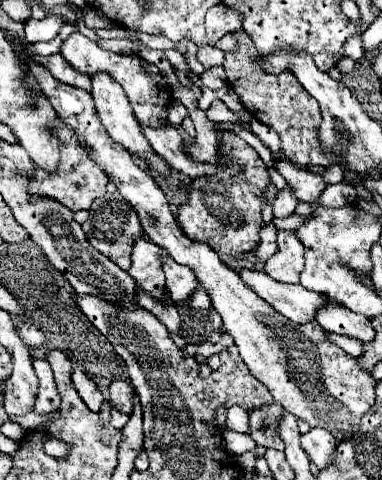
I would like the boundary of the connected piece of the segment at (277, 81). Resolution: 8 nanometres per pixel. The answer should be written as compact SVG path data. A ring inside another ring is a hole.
M236 30L232 32L238 46L236 52L226 52L224 56L224 72L228 78L228 84L232 88L232 92L238 96L238 100L244 104L244 108L260 122L264 122L266 126L270 126L272 130L278 132L280 142L282 142L282 152L284 156L300 166L332 166L336 160L334 156L322 154L318 140L316 140L316 132L320 126L320 108L318 102L300 86L300 82L296 80L296 76L292 76L290 70L282 72L282 74L268 74L262 70L262 58L254 46L254 42L248 38L248 34L244 30Z

